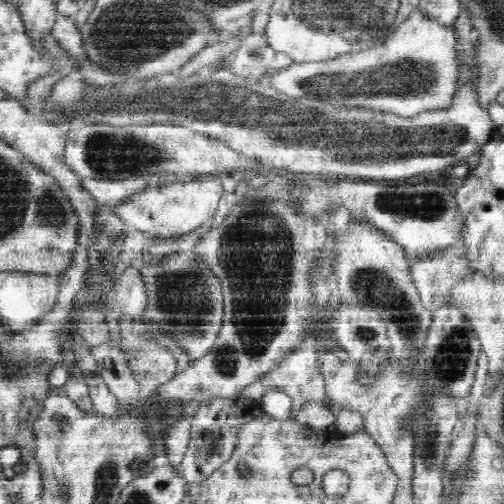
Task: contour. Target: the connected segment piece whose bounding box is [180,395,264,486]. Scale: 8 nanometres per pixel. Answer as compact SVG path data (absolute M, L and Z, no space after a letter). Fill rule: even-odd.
M241 395L232 399L212 400L211 403L198 406L196 416L191 418L191 442L181 463L181 476L189 486L202 482L230 460L239 442L239 432L244 423L256 420L264 414L262 400L252 400Z

